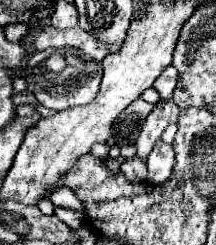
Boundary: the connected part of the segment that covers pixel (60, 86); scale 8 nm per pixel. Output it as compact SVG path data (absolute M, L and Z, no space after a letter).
M48 48L28 58L28 70L24 78L28 92L32 92L40 104L52 110L64 110L68 106L88 104L96 98L102 80L102 64L76 48Z

